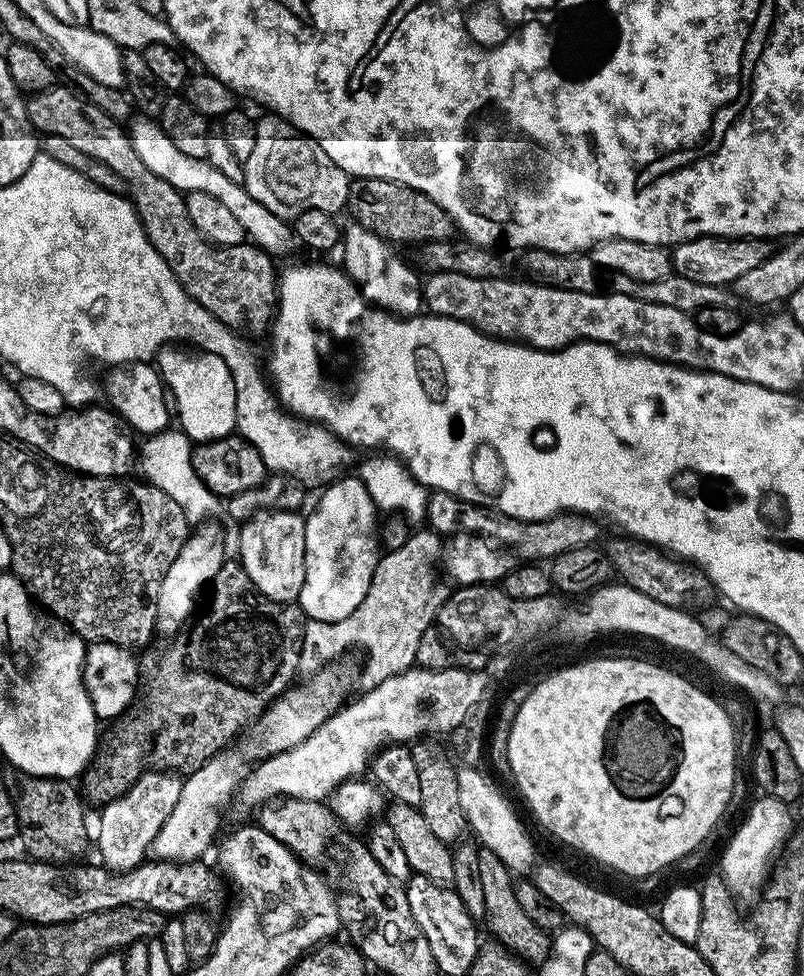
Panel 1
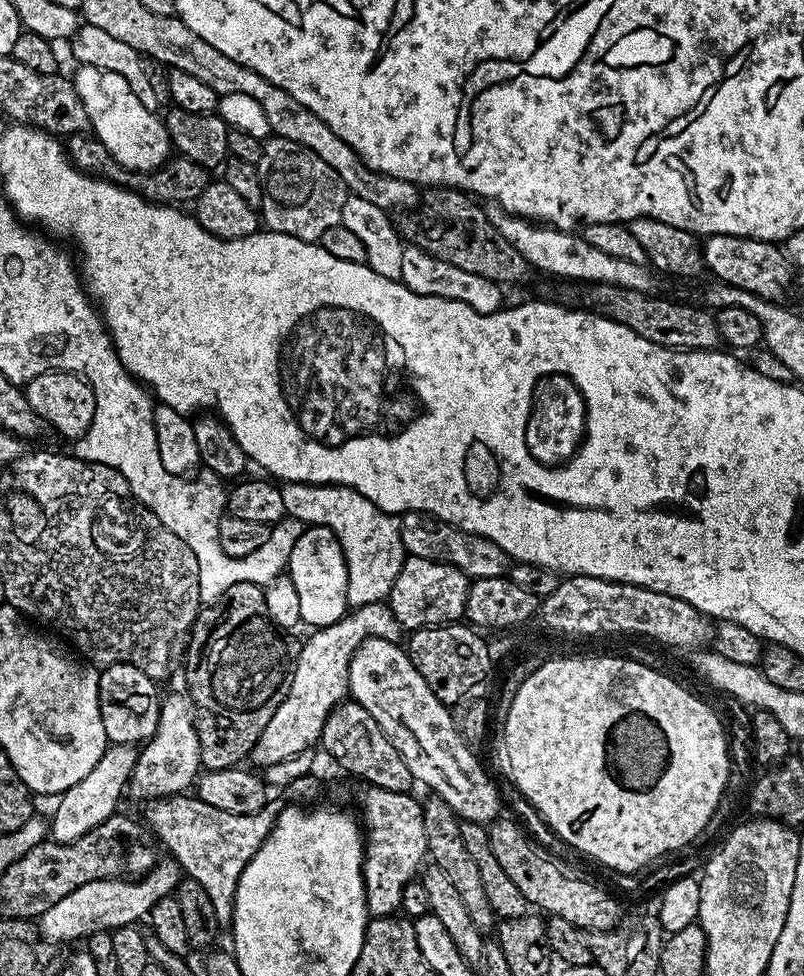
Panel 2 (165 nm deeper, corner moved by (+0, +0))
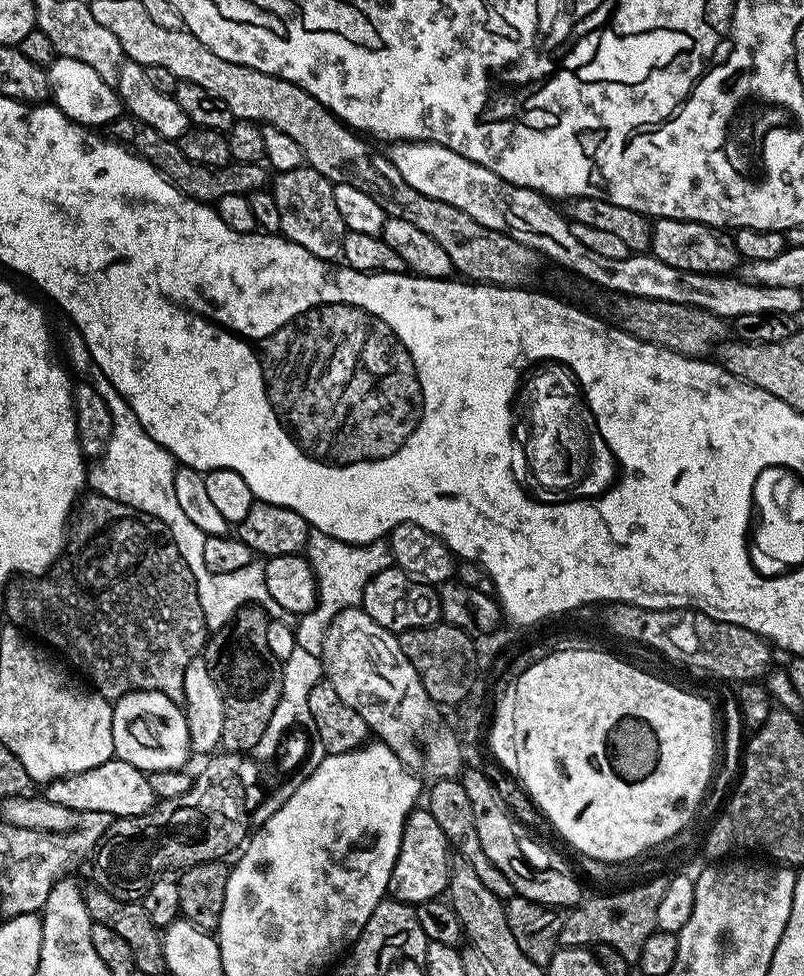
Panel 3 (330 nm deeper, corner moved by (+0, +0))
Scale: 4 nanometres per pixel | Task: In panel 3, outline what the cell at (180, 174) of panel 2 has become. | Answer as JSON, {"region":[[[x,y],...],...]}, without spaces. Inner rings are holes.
{"region":[[[127,114],[120,115],[117,120],[107,125],[106,132],[117,144],[124,145],[125,148],[141,156],[143,160],[148,160],[173,186],[194,200],[214,202],[226,194],[248,196],[251,192],[263,189],[270,180],[269,169],[263,163],[237,164],[232,162],[226,168],[211,168],[190,162],[190,158],[182,154],[177,141],[162,138],[162,134],[154,130],[154,126],[146,126],[140,120],[134,120]]]}

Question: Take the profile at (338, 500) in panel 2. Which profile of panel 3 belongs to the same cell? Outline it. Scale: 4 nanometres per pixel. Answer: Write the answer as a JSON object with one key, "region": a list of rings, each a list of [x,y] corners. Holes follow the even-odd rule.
{"region":[[[313,531],[308,537],[306,559],[316,576],[317,605],[299,617],[300,622],[294,628],[296,644],[298,648],[319,656],[330,622],[342,609],[354,608],[361,603],[363,588],[376,574],[392,564],[392,556],[383,539],[372,544],[347,544]]]}

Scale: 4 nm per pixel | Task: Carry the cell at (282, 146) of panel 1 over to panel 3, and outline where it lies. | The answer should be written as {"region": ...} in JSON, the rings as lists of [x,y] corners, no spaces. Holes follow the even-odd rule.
{"region":[[[307,166],[279,173],[270,184],[281,219],[280,232],[310,254],[329,262],[340,256],[340,244],[346,231],[342,214],[338,214],[338,206],[334,206],[332,186],[332,181],[318,174],[318,170]]]}

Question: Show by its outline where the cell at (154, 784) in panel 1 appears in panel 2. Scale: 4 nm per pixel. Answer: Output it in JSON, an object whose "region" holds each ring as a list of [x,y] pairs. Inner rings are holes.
{"region":[[[187,691],[163,697],[156,733],[139,749],[130,781],[131,791],[152,792],[157,797],[187,793],[201,775],[200,739],[196,729],[196,706]]]}

